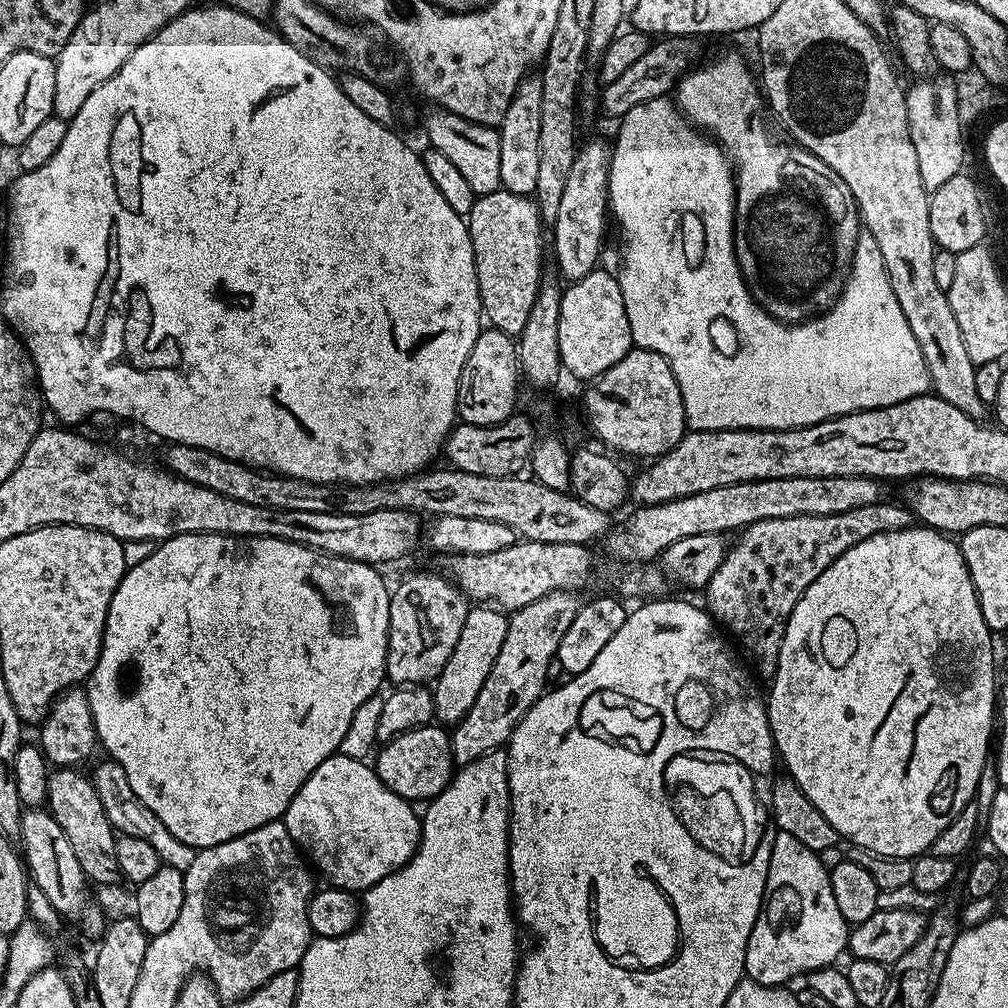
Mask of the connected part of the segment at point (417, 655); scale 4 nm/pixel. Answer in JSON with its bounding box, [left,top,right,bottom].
[385,572,470,686]

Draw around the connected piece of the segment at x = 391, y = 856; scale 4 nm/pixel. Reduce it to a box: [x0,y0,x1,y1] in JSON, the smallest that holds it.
[282,752,421,894]

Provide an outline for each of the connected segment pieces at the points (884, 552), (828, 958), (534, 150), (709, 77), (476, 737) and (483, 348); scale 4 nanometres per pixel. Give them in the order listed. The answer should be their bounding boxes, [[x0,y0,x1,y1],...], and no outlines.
[[766,526,998,860],[744,831,850,986],[498,74,542,196],[674,52,862,324],[451,592,580,765],[456,326,521,426]]

